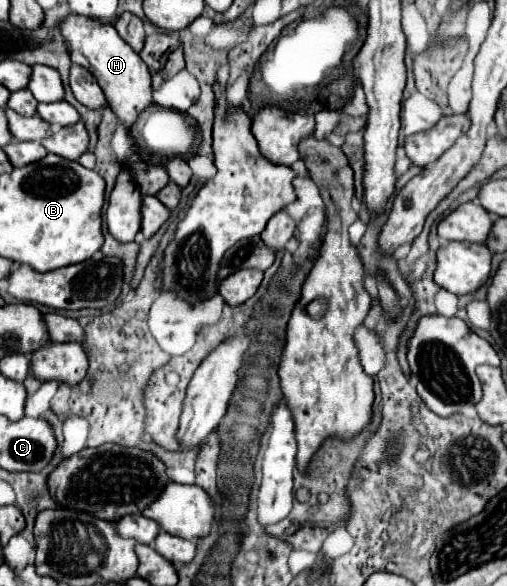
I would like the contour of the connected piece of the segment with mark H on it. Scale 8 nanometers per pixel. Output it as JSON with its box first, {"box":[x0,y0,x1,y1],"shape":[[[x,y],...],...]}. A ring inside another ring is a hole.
{"box":[61,16,153,154],"shape":[[[67,16],[61,22],[61,32],[65,36],[65,40],[69,42],[69,50],[71,50],[71,60],[77,66],[83,66],[85,70],[89,70],[97,84],[101,86],[109,108],[113,110],[113,114],[123,120],[125,128],[127,128],[127,136],[131,140],[131,152],[137,154],[137,146],[135,146],[135,138],[131,136],[131,126],[135,124],[139,112],[143,112],[145,108],[153,106],[153,88],[151,88],[151,74],[145,66],[145,62],[141,60],[141,56],[117,34],[117,30],[113,26],[105,26],[95,18],[89,16]]]}

